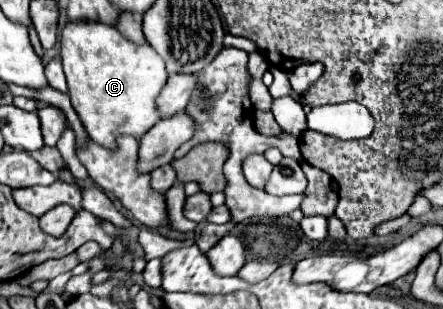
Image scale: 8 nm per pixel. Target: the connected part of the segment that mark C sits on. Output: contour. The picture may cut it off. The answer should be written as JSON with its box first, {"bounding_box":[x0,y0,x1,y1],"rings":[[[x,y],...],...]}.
{"bounding_box":[60,20,168,148],"rings":[[[80,20],[68,22],[62,28],[60,58],[72,106],[96,144],[116,148],[118,134],[140,138],[160,120],[154,100],[164,88],[168,74],[164,60],[160,60],[152,46],[124,40],[114,26]]]}

